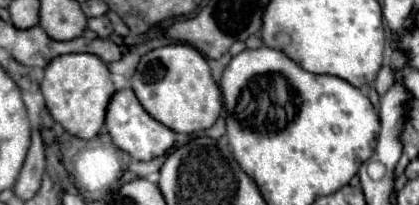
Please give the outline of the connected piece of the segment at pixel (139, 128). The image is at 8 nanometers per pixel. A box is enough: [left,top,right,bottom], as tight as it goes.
[105,89,177,161]

